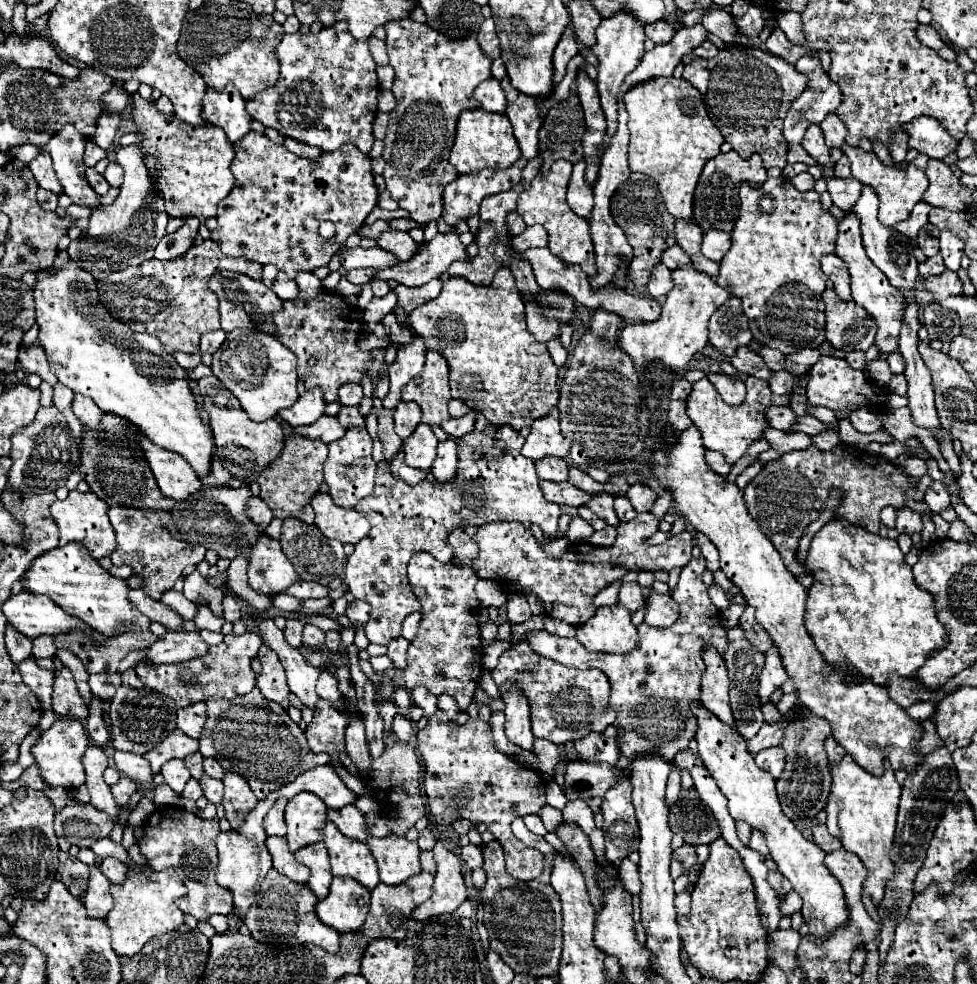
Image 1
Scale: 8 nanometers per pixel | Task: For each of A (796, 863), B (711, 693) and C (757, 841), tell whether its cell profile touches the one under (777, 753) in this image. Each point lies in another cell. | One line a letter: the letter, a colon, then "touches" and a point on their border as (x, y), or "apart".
A: touches (763, 769)
B: apart
C: apart

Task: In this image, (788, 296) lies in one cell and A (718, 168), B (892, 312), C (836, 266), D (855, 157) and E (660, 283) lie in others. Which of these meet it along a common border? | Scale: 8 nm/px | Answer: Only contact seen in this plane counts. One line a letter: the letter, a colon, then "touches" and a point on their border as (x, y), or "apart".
A: touches (739, 198)
B: touches (836, 236)
C: touches (821, 267)
D: apart
E: apart

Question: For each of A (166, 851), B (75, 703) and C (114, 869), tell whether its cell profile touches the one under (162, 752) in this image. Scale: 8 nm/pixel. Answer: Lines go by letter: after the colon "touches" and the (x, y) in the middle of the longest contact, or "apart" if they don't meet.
A: apart
B: apart
C: apart

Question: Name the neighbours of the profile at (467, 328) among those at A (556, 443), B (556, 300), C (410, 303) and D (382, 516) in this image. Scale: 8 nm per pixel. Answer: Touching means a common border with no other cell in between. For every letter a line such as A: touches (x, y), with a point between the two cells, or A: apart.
A: touches (543, 415)
B: touches (527, 325)
C: touches (423, 303)
D: touches (496, 425)

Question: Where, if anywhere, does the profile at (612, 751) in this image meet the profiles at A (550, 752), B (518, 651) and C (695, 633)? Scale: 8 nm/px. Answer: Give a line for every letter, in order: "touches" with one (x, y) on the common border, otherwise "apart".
A: apart
B: touches (588, 733)
C: touches (618, 746)

